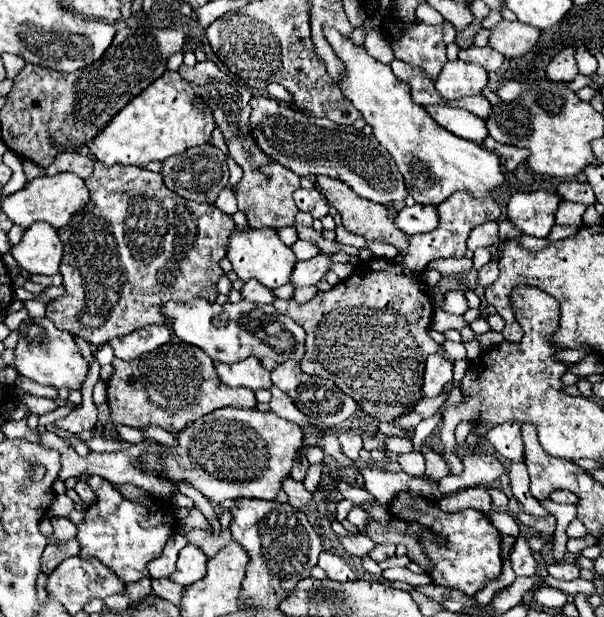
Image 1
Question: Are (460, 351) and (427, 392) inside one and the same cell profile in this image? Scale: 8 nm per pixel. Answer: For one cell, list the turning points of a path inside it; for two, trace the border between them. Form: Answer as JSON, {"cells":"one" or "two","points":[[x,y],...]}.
{"cells":"two","points":[[441,352],[443,353],[443,355],[445,355],[447,359],[453,361]]}

